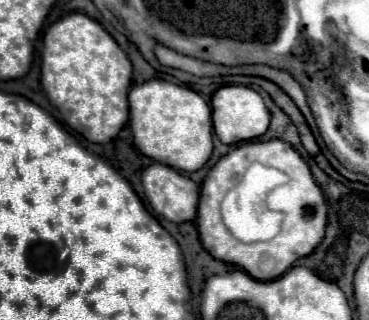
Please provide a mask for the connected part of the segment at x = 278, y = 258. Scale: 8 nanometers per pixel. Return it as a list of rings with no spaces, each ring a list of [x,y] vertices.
[[[246,142],[234,148],[230,154],[222,156],[210,170],[208,178],[202,182],[196,226],[202,246],[212,258],[240,266],[256,280],[274,280],[284,274],[284,268],[288,268],[288,264],[294,264],[298,258],[308,256],[320,244],[326,228],[326,214],[328,206],[322,190],[314,182],[308,164],[288,142]]]

